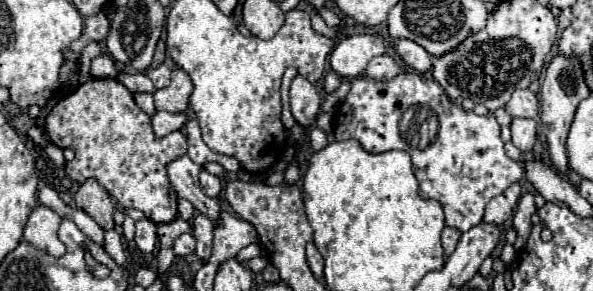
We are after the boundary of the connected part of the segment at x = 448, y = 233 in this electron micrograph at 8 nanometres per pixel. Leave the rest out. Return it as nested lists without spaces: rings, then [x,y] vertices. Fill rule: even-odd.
[[[444,227],[442,231],[442,247],[444,247],[444,257],[450,257],[456,249],[456,243],[460,239],[460,231],[458,229],[452,229],[452,227]]]

